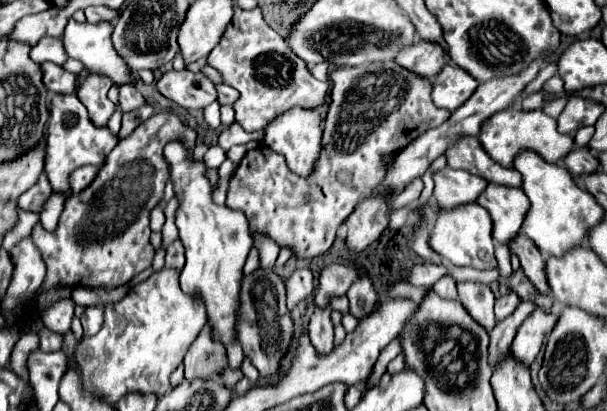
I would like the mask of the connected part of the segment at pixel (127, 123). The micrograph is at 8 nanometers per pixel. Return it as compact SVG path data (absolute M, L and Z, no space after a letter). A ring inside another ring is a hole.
M142 106L142 108L138 108L138 110L134 110L134 112L128 112L128 114L124 114L122 116L122 130L120 130L120 138L126 138L126 136L130 136L146 118L150 118L154 114L154 108L152 106Z

